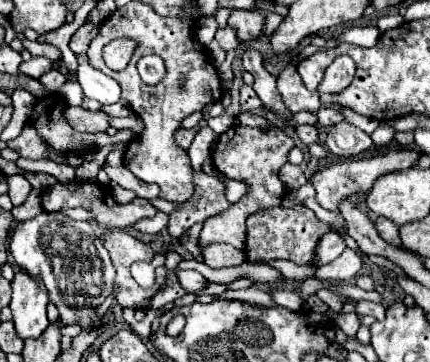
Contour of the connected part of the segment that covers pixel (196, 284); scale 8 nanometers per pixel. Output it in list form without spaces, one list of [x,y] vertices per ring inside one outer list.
[[[177,270],[178,281],[188,293],[201,291],[206,284],[206,279],[194,270]]]

